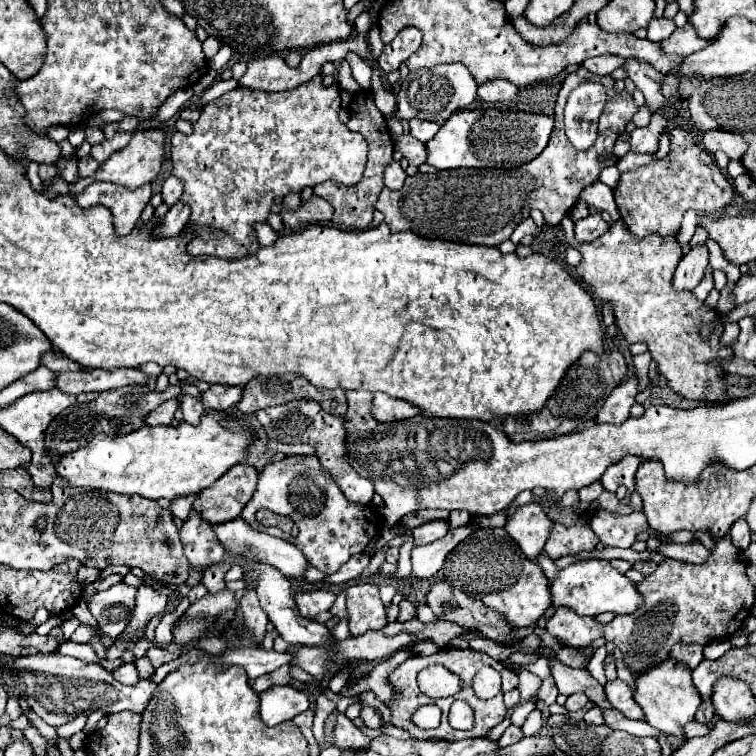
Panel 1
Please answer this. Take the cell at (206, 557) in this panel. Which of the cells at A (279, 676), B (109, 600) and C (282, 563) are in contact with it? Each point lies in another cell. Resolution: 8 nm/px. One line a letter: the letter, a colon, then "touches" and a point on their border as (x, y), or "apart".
A: apart
B: apart
C: touches (218, 539)

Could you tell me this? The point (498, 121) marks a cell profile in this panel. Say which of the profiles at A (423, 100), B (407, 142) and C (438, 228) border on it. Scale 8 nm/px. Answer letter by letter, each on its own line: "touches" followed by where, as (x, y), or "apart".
A: touches (453, 113)
B: touches (427, 152)
C: touches (506, 168)

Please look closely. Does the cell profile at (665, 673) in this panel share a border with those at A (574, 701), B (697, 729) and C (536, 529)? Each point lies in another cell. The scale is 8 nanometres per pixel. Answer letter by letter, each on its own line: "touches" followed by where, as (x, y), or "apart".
A: apart
B: touches (685, 726)
C: apart

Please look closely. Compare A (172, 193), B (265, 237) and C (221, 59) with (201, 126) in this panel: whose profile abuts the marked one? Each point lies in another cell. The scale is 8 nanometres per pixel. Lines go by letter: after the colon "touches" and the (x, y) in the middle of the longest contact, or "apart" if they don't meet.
A: touches (181, 181)
B: touches (255, 232)
C: apart

